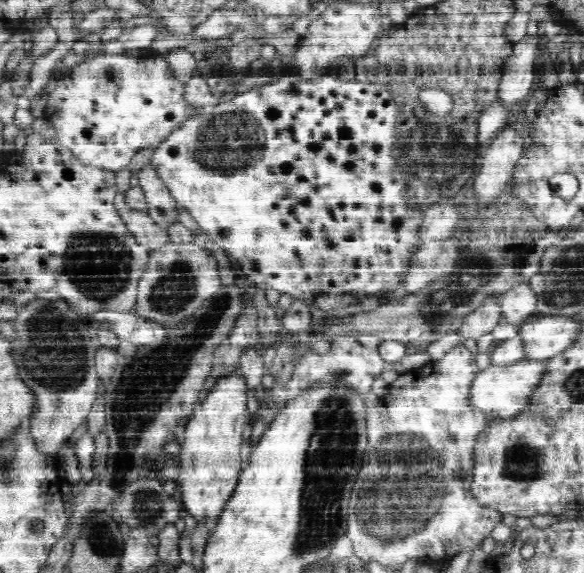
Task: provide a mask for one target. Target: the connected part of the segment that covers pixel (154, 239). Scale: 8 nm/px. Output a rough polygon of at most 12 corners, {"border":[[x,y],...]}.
{"border":[[118,192],[113,205],[139,245],[157,251],[169,243],[165,229],[129,207]]}

